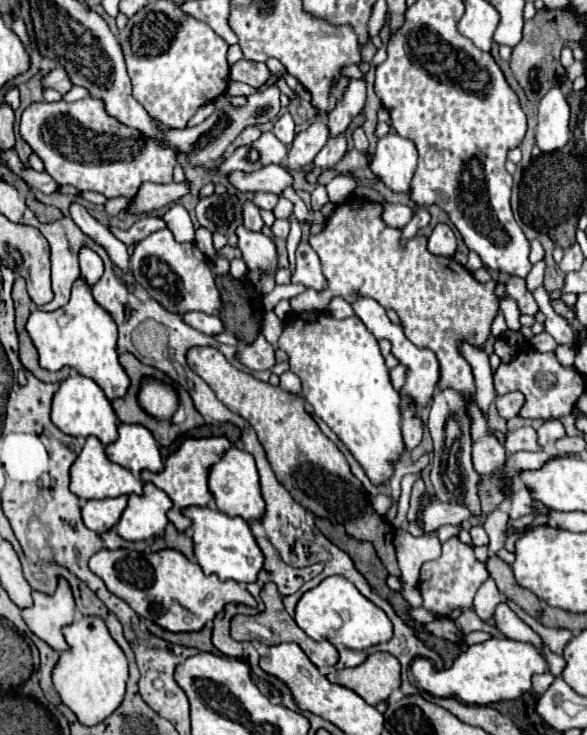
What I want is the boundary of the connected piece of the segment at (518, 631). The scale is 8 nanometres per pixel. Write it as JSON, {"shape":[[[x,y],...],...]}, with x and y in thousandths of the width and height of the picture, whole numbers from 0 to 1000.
{"shape":[[[860,820],[847,823],[847,829],[843,829],[843,845],[847,845],[847,853],[853,856],[853,861],[860,867],[881,869],[881,872],[891,872],[891,875],[905,875],[918,886],[925,883],[922,867],[901,850],[894,850]]]}

